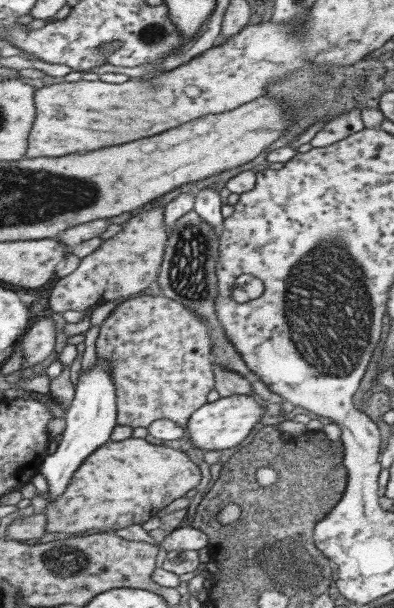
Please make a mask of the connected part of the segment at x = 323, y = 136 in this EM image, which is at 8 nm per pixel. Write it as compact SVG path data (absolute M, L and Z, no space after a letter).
M349 110L326 122L322 128L316 132L309 143L312 147L326 147L328 144L336 143L348 135L352 135L363 128L358 110Z

